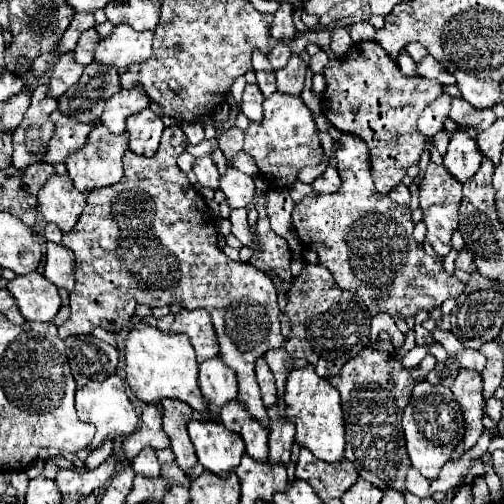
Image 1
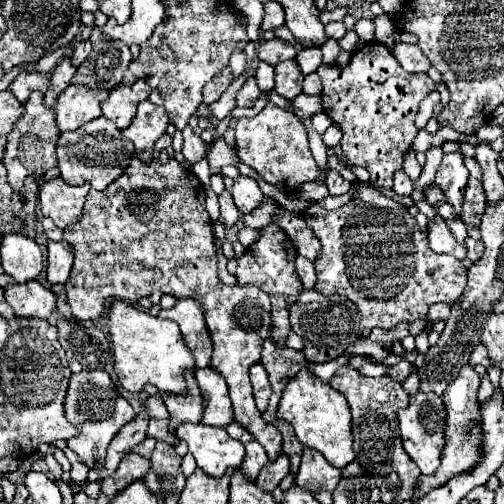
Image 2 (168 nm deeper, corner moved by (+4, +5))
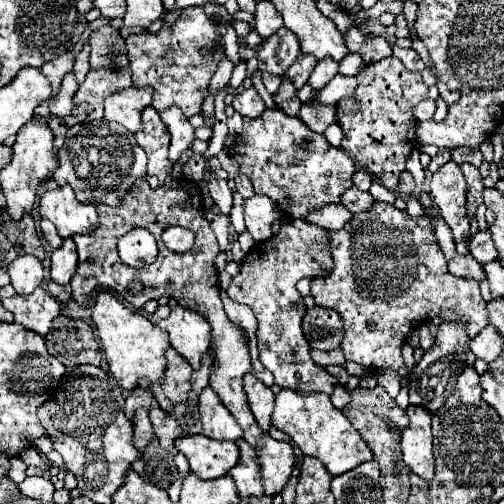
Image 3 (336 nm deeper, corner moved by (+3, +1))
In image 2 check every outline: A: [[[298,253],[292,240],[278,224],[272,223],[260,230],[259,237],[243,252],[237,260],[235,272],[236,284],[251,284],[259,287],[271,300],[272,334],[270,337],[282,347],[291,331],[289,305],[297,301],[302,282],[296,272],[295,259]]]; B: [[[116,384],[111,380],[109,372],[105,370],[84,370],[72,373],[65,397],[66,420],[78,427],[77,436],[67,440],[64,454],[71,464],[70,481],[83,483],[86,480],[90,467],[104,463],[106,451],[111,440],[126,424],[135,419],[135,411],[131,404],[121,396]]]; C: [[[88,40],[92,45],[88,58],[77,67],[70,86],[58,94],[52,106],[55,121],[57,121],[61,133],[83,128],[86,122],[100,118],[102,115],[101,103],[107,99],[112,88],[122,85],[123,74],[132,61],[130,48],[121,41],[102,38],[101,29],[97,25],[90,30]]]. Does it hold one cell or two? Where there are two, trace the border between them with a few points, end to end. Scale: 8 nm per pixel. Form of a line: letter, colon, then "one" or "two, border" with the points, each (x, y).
A: one
B: two, border (68, 447), (79, 457), (89, 467)
C: two, border (70, 85), (73, 84), (85, 88), (99, 87), (108, 91)

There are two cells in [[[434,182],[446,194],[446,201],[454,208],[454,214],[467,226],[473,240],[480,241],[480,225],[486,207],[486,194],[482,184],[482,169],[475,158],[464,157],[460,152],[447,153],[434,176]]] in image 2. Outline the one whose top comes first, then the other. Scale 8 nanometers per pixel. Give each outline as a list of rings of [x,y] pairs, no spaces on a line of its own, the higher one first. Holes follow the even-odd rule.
[[[460,152],[447,153],[434,176],[434,182],[446,194],[446,201],[454,208],[456,217],[461,215],[463,196],[467,187],[469,170]]]
[[[464,157],[464,164],[469,170],[465,188],[461,215],[457,218],[467,226],[467,233],[473,240],[480,241],[480,225],[486,207],[486,194],[482,184],[482,169],[475,158]]]

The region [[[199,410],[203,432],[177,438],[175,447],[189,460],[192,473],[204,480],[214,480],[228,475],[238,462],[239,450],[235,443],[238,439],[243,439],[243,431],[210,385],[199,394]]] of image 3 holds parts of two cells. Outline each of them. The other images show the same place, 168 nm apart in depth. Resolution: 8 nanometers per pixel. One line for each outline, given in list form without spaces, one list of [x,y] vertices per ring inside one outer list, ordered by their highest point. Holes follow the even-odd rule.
[[[210,385],[199,394],[199,414],[203,436],[211,440],[232,441],[243,439],[241,426],[230,415],[230,411],[215,394]]]
[[[201,433],[177,438],[175,447],[189,460],[192,473],[204,480],[228,475],[239,459],[234,442],[211,440]]]

